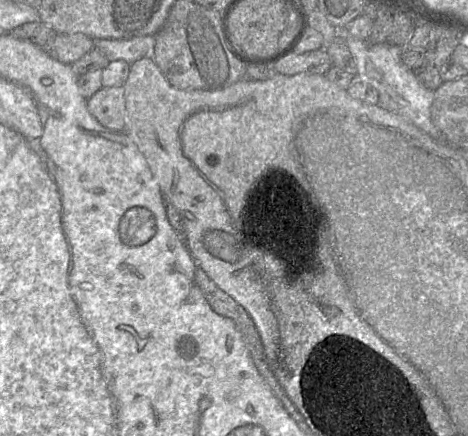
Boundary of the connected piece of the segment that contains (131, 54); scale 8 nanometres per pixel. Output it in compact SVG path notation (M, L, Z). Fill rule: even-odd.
M155 36L131 39L94 39L94 48L105 54L109 62L124 60L132 64L142 58L154 58Z

